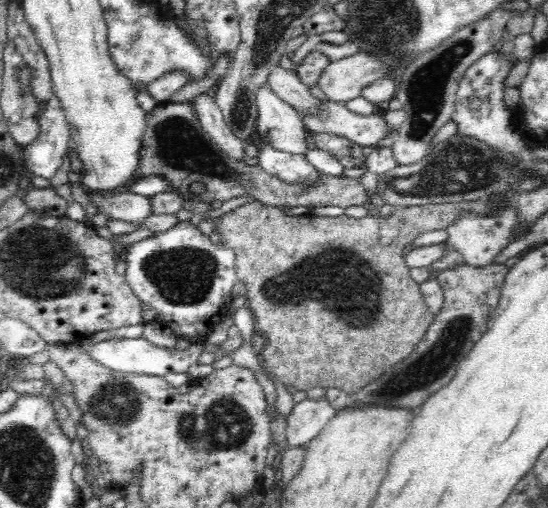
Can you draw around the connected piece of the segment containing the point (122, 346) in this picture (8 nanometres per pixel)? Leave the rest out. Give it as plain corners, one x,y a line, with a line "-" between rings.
118,338
95,342
87,349
92,360
108,368
109,370
120,373
132,373
147,376
164,377
167,373
187,373
190,365
196,364
198,357
204,351
204,342
193,343
184,351
175,348
162,348
154,346
144,338

